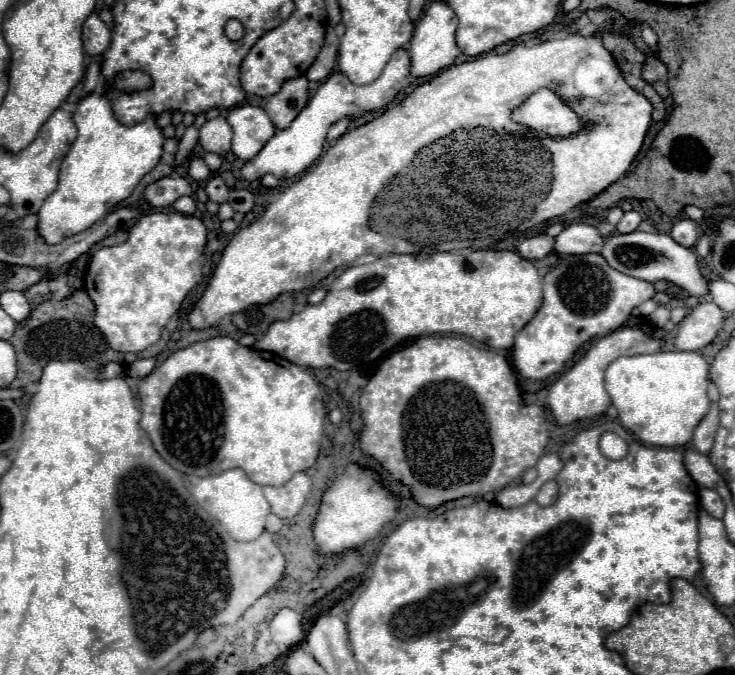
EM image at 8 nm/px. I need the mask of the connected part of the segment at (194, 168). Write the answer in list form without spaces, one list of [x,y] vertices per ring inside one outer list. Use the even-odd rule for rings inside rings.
[[[192,157],[192,159],[190,159],[190,165],[188,165],[188,175],[190,175],[194,181],[204,183],[204,181],[208,181],[208,177],[210,177],[210,169],[206,167],[206,163],[204,163],[200,157]]]

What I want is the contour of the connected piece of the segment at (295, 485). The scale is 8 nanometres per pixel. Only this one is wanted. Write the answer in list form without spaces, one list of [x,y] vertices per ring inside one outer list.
[[[296,473],[288,483],[280,485],[280,487],[264,487],[264,495],[272,507],[272,513],[278,515],[278,517],[294,517],[308,493],[310,493],[310,477],[306,473]]]

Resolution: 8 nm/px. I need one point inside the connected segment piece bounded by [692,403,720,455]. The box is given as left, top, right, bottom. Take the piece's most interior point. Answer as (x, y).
(704, 435)

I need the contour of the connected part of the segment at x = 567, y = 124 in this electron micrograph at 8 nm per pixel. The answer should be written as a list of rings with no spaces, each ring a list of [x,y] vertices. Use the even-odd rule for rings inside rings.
[[[552,89],[532,93],[518,109],[514,109],[514,121],[550,137],[566,137],[584,127],[580,117],[564,105]]]

